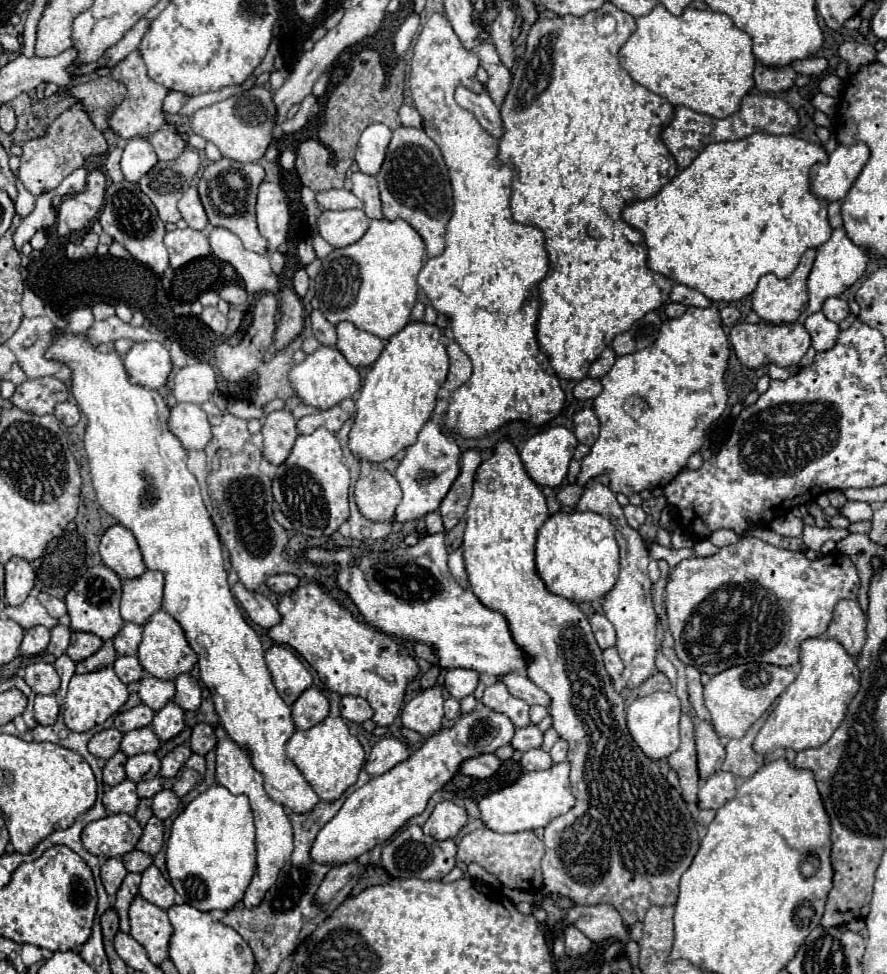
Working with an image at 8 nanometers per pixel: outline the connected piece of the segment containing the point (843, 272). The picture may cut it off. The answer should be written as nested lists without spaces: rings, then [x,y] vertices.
[[[835,229],[831,239],[827,243],[823,243],[821,247],[817,247],[817,257],[815,257],[815,263],[813,263],[813,269],[809,273],[809,279],[807,279],[807,293],[809,293],[809,307],[807,311],[801,315],[801,319],[805,319],[807,315],[811,313],[817,313],[821,311],[823,307],[823,301],[829,299],[829,297],[839,297],[847,287],[851,287],[863,273],[865,273],[865,267],[869,263],[869,251],[855,245],[843,229]]]

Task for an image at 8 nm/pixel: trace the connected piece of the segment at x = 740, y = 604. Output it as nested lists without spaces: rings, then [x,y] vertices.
[[[741,537],[735,545],[721,547],[711,557],[689,557],[671,569],[665,587],[667,625],[675,639],[677,657],[701,673],[715,675],[733,665],[761,661],[791,667],[799,661],[799,645],[827,631],[835,605],[841,599],[857,599],[859,575],[855,563],[833,551],[819,559],[807,559],[801,551],[773,547],[755,537]]]

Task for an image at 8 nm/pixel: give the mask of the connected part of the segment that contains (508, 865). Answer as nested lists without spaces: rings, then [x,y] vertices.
[[[481,827],[469,835],[465,835],[457,847],[457,861],[469,865],[479,863],[487,873],[495,875],[501,885],[519,889],[519,891],[541,891],[543,889],[543,873],[541,873],[541,857],[543,857],[543,841],[533,831],[519,833],[495,833],[487,827]]]

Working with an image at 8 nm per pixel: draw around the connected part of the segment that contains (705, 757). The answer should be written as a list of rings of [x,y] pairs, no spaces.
[[[701,721],[695,731],[695,741],[697,741],[697,769],[699,769],[699,779],[705,781],[711,777],[711,773],[717,773],[721,769],[723,757],[725,757],[725,747],[715,733],[713,725],[707,721]]]

